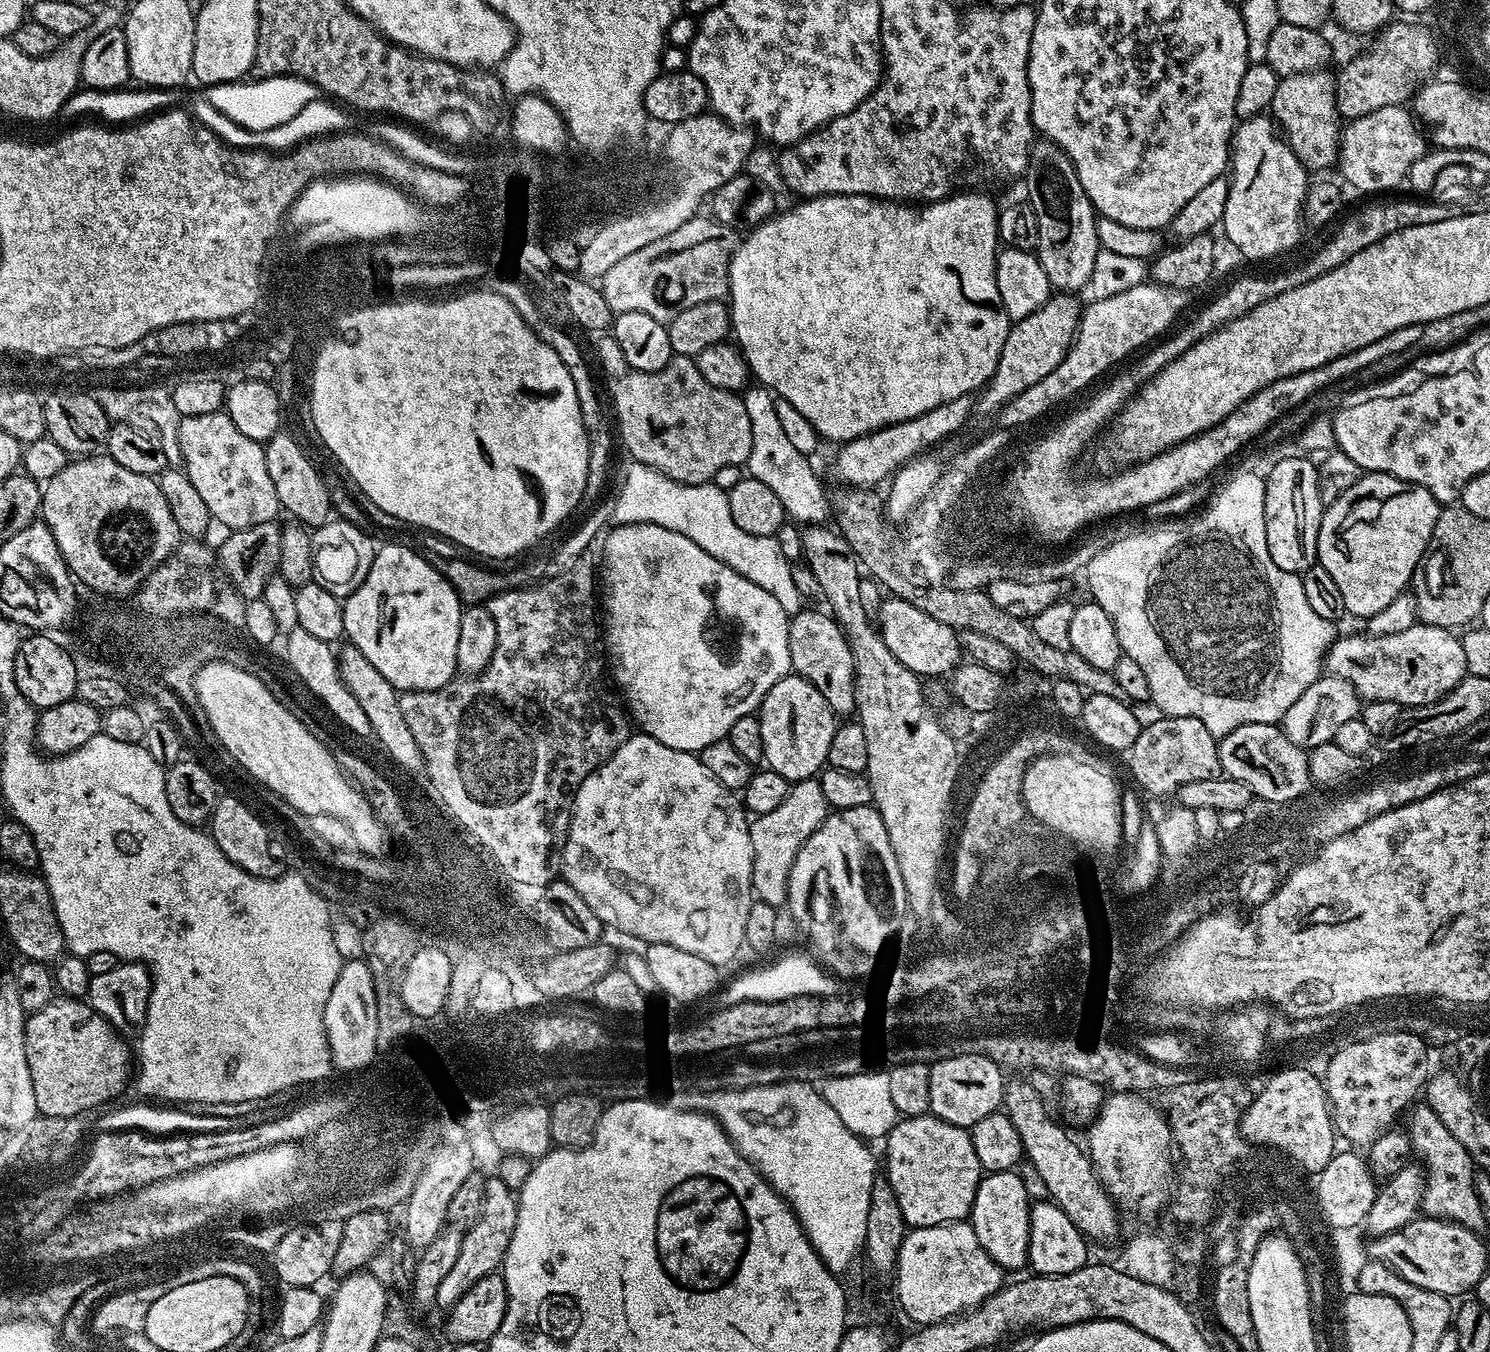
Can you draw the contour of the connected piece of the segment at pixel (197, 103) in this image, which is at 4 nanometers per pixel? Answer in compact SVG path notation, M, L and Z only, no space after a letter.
M204 94L193 98L190 112L193 119L199 125L201 123L204 127L212 130L217 135L215 137L221 143L225 143L229 147L234 147L238 150L269 150L278 152L295 147L296 144L303 143L307 139L349 131L353 127L350 116L352 114L347 109L322 98L310 101L296 116L290 118L288 122L264 131L248 130L229 120L218 108L210 104L207 95Z

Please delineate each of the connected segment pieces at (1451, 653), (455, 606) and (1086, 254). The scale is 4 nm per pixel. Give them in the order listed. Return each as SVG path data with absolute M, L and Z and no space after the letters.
M1419 622L1410 626L1410 630L1402 630L1402 634L1341 635L1328 647L1326 668L1331 675L1346 678L1360 695L1361 701L1398 702L1401 706L1433 704L1435 700L1441 700L1443 696L1450 694L1450 690L1454 690L1454 686L1458 686L1458 682L1462 682L1469 675L1466 650L1462 650L1460 636L1455 631Z
M381 543L376 549L376 556L372 559L372 565L362 582L362 586L358 586L358 590L354 590L349 596L343 597L342 603L344 605L344 636L354 646L358 646L358 650L362 650L362 654L366 654L366 659L377 668L378 674L382 674L382 678L386 678L386 682L393 684L397 692L403 694L405 692L438 690L442 686L446 686L457 675L458 622L460 621L460 613L462 611L460 599L454 590L454 586L450 586L450 582L446 582L446 578L442 578L442 574L438 574L438 570L434 570L431 562L427 559L423 560L414 549L407 548L404 544L383 545Z
M1036 142L1028 159L1027 180L1026 200L1038 218L1035 254L1042 262L1042 270L1046 270L1046 278L1057 293L1083 293L1090 282L1094 258L1098 258L1101 247L1096 229L1098 213L1086 190L1082 190L1082 182L1078 182L1078 170L1074 170L1074 162L1057 144Z

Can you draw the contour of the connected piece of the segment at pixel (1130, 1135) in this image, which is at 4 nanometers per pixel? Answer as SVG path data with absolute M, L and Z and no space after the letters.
M1113 1091L1109 1096L1094 1117L1086 1151L1104 1189L1125 1213L1152 1216L1157 1211L1156 1216L1169 1199L1170 1192L1167 1187L1164 1189L1164 1183L1167 1180L1169 1183L1174 1172L1172 1131L1167 1115L1138 1092Z

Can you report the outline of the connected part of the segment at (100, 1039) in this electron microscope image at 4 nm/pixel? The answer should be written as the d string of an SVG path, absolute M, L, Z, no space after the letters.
M77 997L54 998L42 1010L31 1013L26 1020L25 1048L39 1115L83 1117L85 1113L111 1105L115 1096L122 1095L134 1072L134 1056L119 1036L108 1020Z

